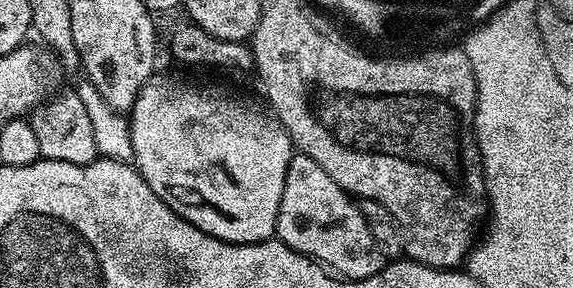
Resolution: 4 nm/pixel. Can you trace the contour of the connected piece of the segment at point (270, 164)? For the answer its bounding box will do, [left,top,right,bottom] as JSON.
[127,74,295,244]

